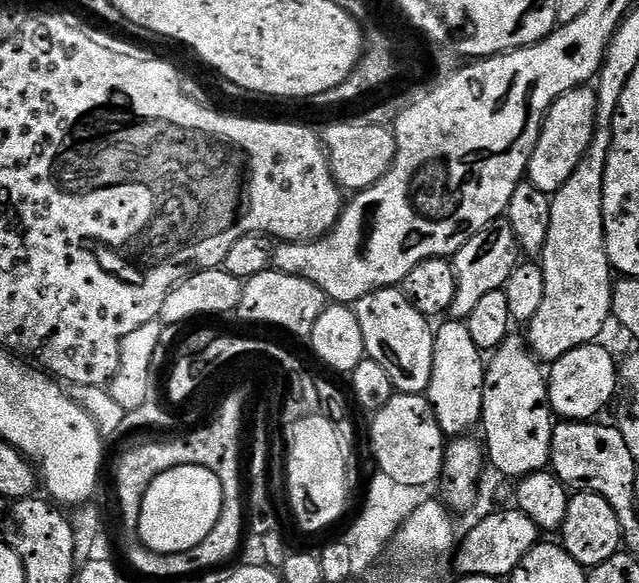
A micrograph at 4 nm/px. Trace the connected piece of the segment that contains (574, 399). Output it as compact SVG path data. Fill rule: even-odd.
M601 343L584 345L575 347L575 351L567 351L567 355L552 362L547 380L549 402L558 418L566 421L593 421L596 413L603 412L605 404L619 393L619 365Z

